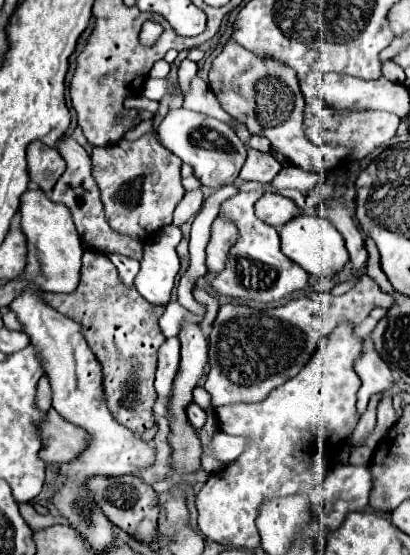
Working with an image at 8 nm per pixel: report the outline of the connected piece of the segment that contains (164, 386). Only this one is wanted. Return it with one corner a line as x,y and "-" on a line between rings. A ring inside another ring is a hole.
178,337
166,339
158,351
158,371
156,371
156,391
158,391
158,399
162,399
162,401
166,401
170,397
172,381
178,371
178,361
180,361

